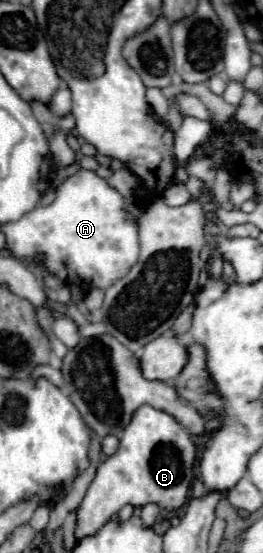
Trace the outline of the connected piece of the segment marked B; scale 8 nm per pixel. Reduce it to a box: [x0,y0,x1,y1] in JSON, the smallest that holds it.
[76,405,194,537]

